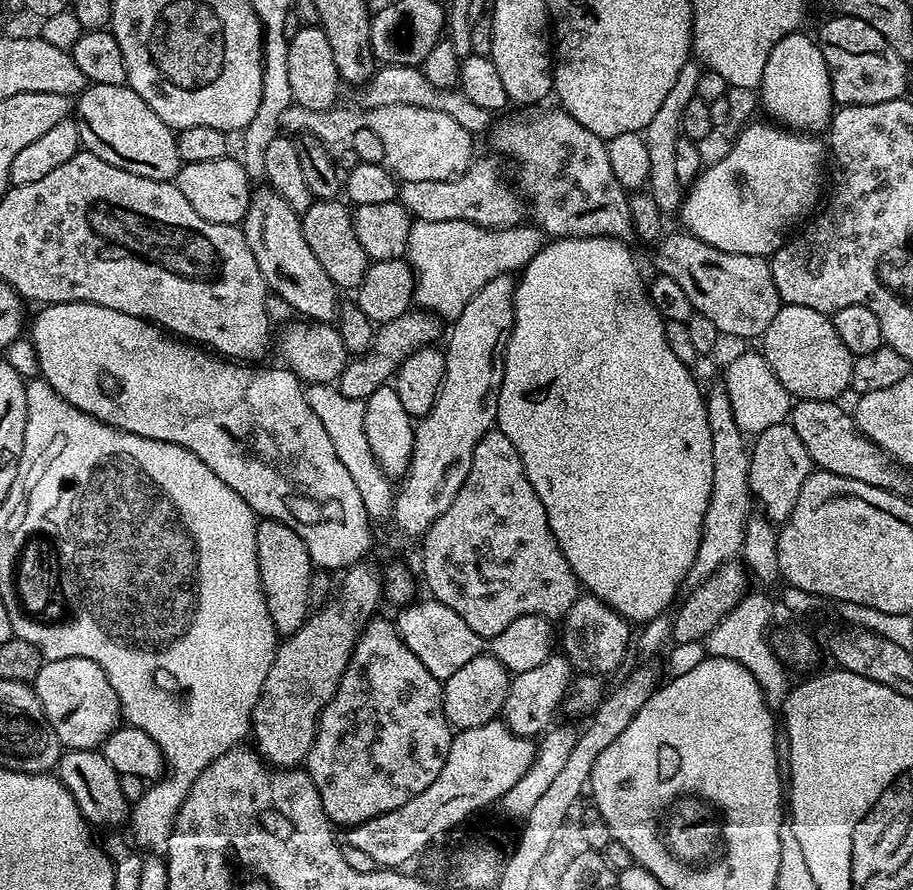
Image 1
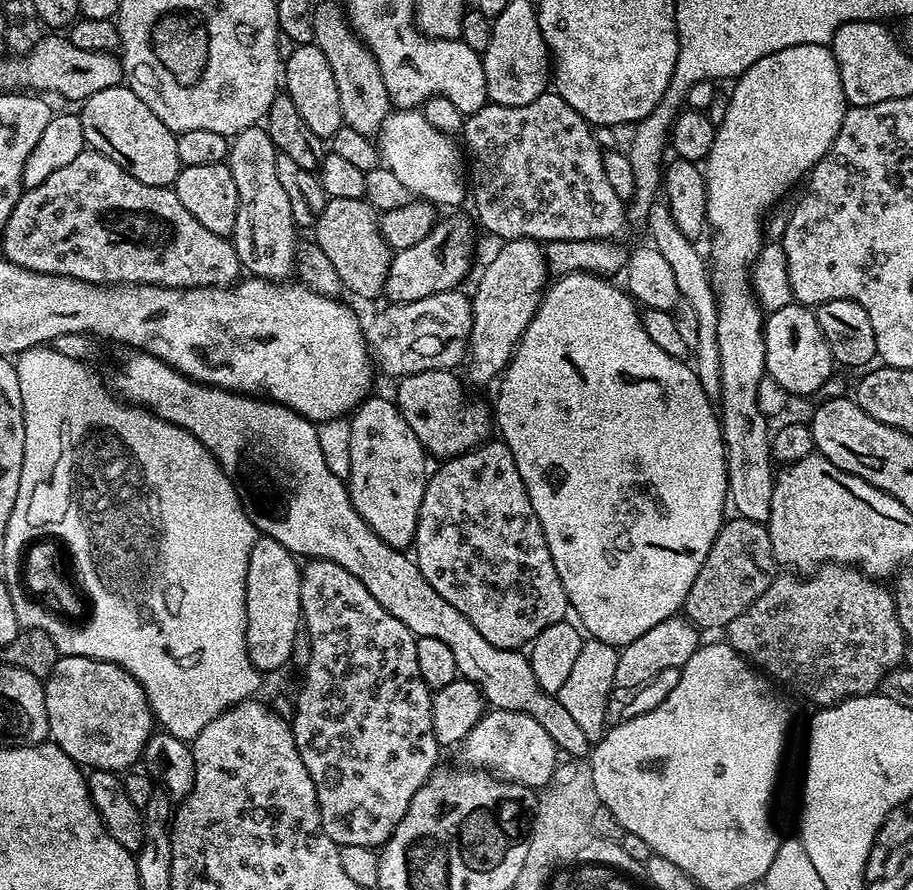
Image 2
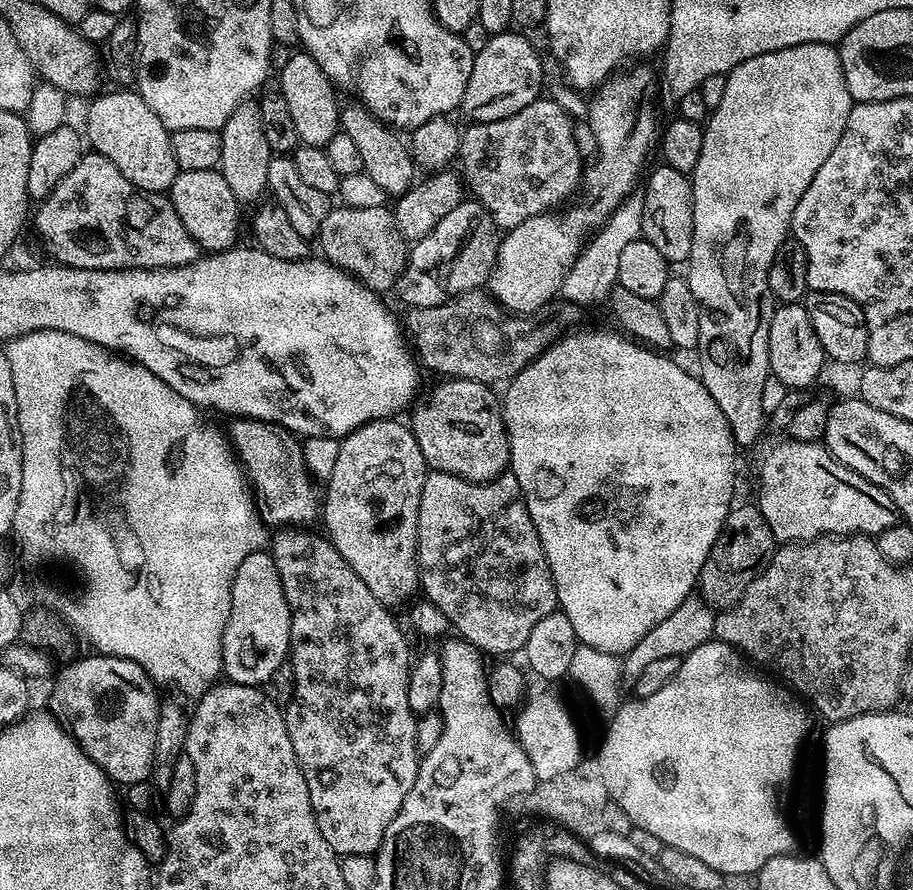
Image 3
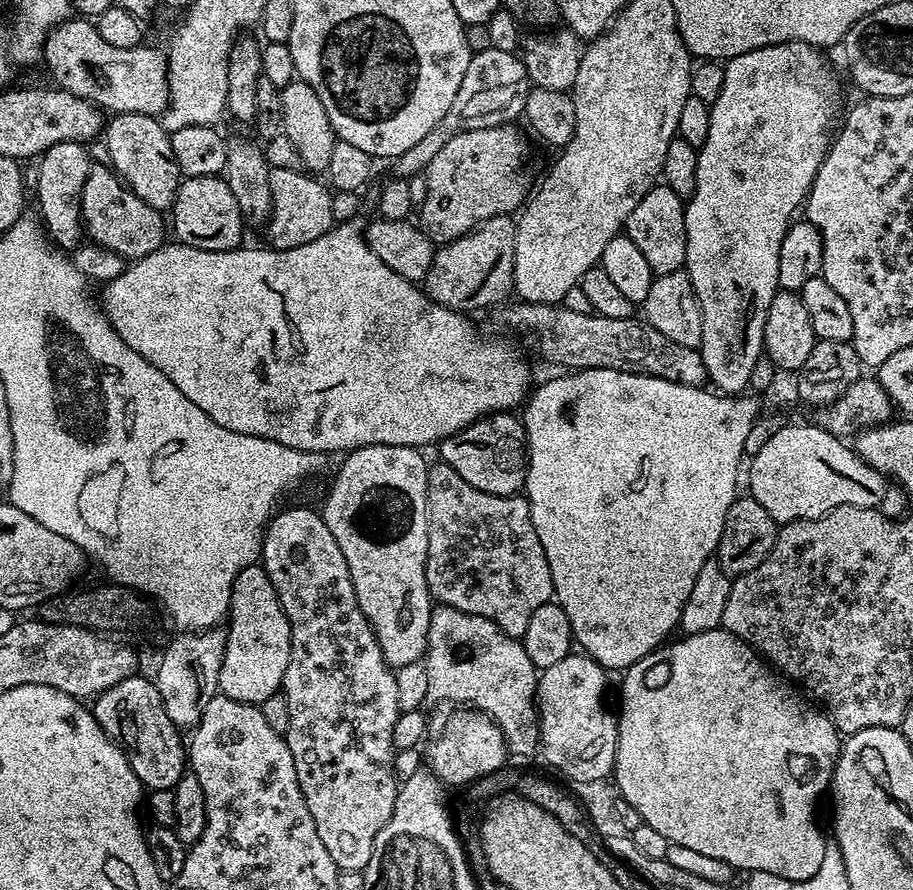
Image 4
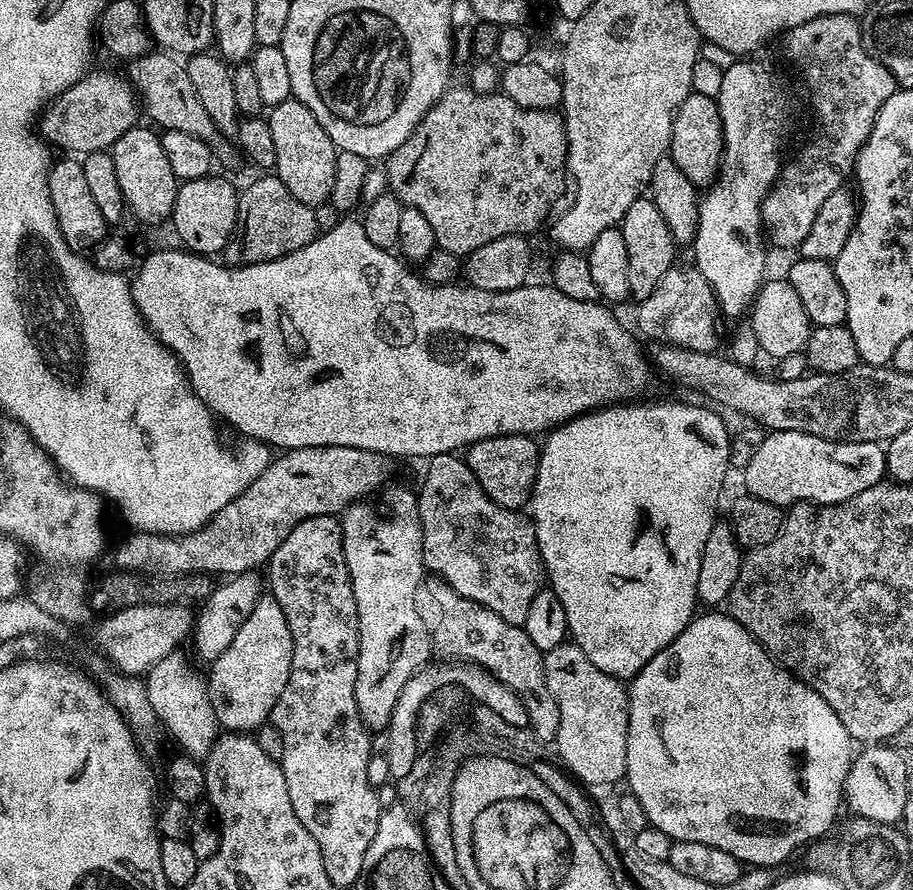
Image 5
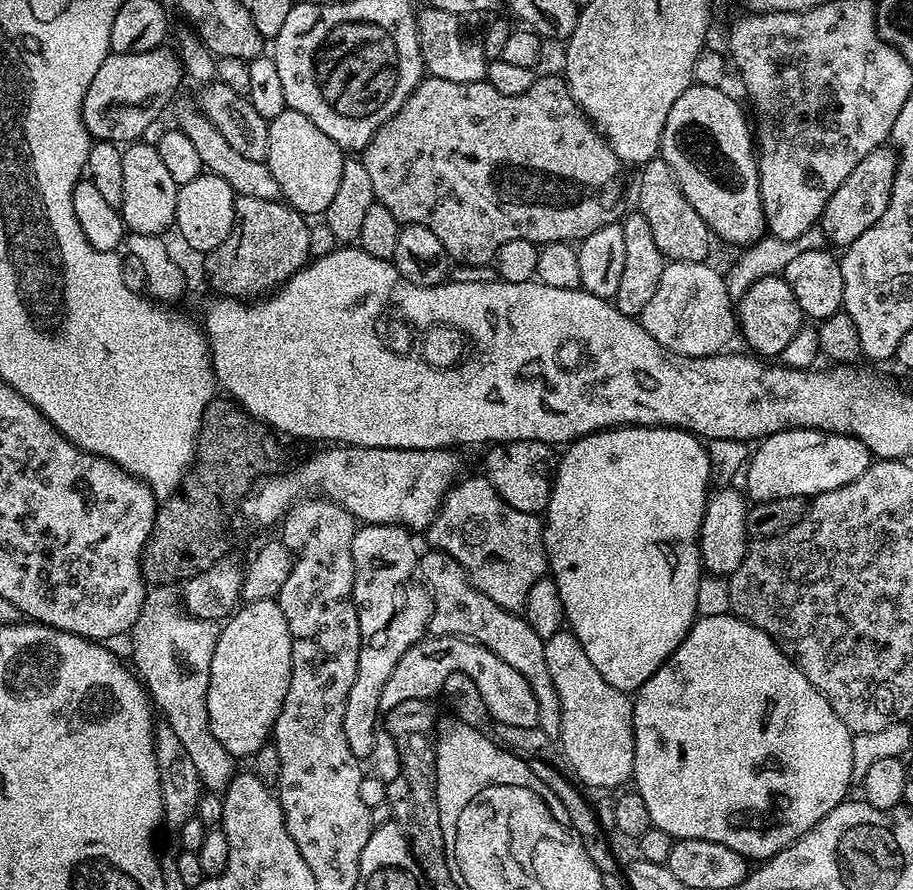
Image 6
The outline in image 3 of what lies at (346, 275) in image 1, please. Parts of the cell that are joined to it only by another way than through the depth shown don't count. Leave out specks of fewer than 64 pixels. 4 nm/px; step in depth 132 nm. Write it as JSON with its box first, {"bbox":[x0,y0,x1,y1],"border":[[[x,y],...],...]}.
{"bbox":[318,206,410,294],"border":[[[345,206],[333,207],[326,214],[326,222],[320,227],[318,243],[323,259],[336,264],[368,288],[384,294],[395,289],[404,272],[410,251],[409,241],[398,230],[396,213],[388,206],[373,206],[352,209]]]}

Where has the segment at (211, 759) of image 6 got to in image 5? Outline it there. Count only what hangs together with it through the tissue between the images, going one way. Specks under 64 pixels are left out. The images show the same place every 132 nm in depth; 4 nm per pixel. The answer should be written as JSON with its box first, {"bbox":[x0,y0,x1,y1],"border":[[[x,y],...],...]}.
{"bbox":[146,651,221,758],"border":[[[179,651],[171,652],[146,674],[150,706],[154,706],[159,727],[164,728],[180,743],[181,753],[192,758],[203,758],[212,749],[212,743],[221,735],[220,720],[214,714],[208,685],[198,676]]]}

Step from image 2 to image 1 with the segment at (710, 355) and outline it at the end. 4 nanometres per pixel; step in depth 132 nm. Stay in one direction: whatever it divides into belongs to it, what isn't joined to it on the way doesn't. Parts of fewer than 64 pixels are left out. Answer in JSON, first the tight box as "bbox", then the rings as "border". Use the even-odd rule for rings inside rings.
{"bbox":[642,58,754,586],"border":[[[689,58],[685,62],[682,70],[678,70],[678,78],[674,81],[674,86],[666,94],[662,107],[655,112],[654,118],[650,118],[650,122],[642,133],[647,153],[650,154],[650,170],[646,188],[658,204],[658,210],[663,214],[669,214],[669,212],[672,212],[672,214],[679,213],[682,203],[682,185],[678,182],[674,154],[676,154],[678,142],[682,139],[680,131],[682,114],[686,110],[688,103],[697,99],[696,90],[701,71],[701,65],[695,59]],[[717,382],[712,389],[707,389],[706,403],[710,422],[710,454],[714,458],[714,478],[710,486],[710,502],[702,518],[698,554],[688,571],[687,583],[692,586],[708,580],[714,570],[733,561],[741,553],[746,522],[754,508],[752,491],[748,485],[750,444],[745,431],[735,421],[734,410],[731,409],[730,398],[723,383]]]}

